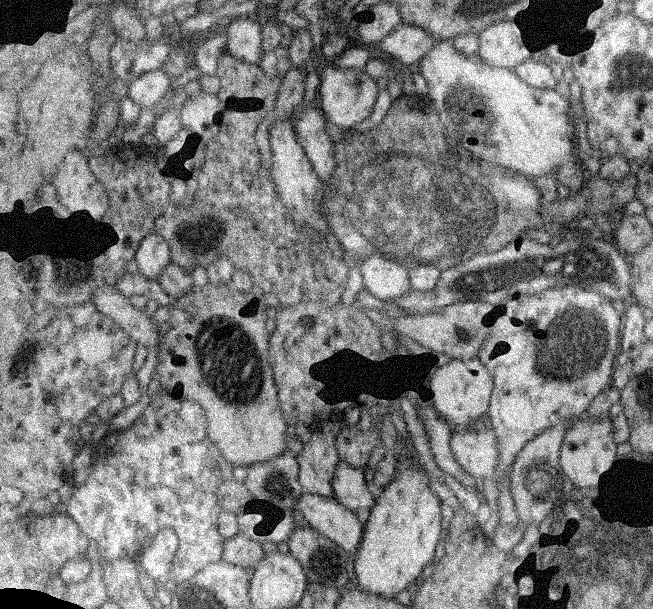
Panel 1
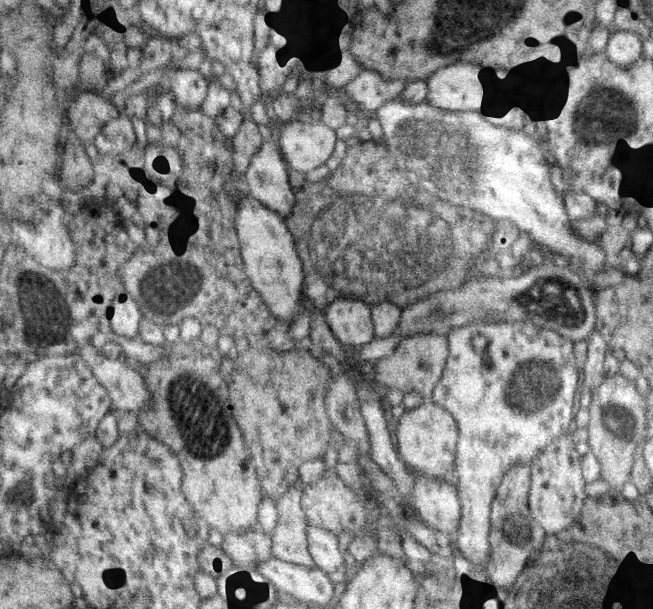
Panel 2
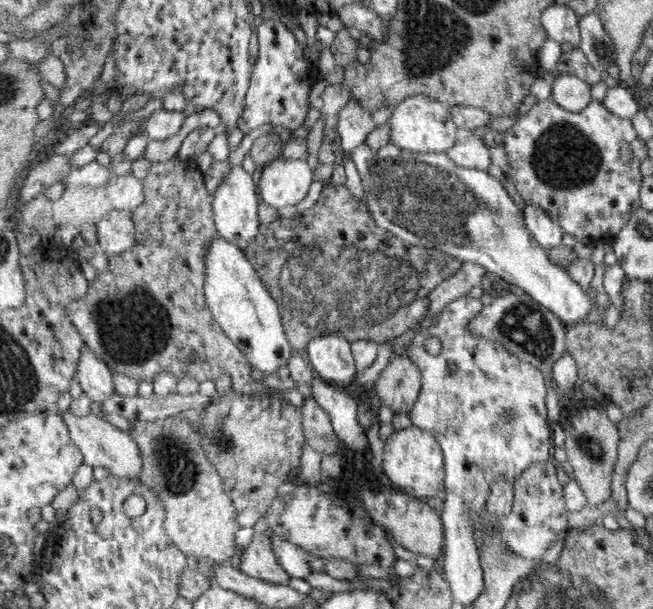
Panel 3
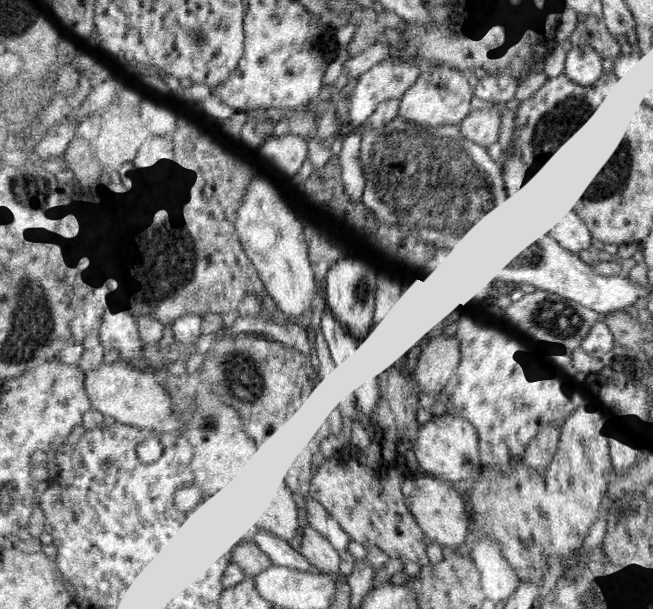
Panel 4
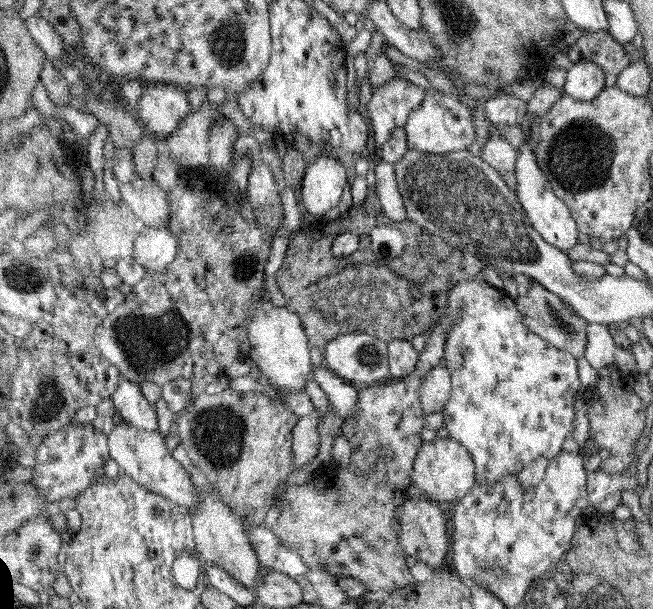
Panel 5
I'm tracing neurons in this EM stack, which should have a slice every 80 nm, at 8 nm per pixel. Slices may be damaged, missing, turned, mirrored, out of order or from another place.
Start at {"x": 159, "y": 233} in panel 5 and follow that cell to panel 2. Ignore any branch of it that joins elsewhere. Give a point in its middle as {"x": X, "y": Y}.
{"x": 157, "y": 203}

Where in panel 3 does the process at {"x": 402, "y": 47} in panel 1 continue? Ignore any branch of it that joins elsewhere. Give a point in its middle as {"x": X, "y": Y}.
{"x": 354, "y": 125}

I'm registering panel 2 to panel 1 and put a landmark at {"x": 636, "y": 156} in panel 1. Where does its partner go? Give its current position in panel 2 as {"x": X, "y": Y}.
{"x": 606, "y": 200}

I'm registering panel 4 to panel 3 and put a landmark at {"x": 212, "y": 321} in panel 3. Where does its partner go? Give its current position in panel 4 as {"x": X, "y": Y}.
{"x": 237, "y": 245}

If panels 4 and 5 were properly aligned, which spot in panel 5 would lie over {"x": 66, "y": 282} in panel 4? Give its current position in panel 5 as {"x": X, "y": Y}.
{"x": 75, "y": 353}

